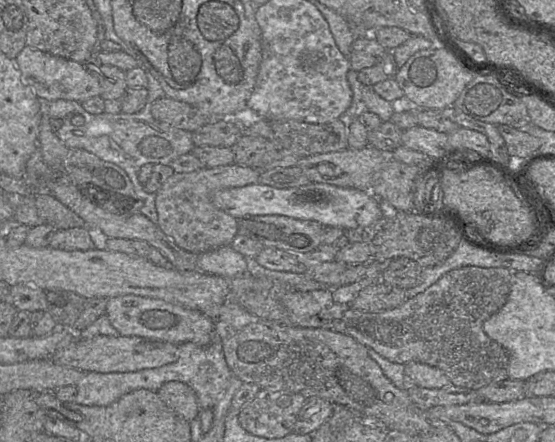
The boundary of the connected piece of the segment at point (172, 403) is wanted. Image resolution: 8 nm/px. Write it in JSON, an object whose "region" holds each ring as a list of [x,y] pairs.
{"region":[[[171,381],[163,384],[156,393],[167,407],[184,420],[190,422],[198,416],[200,407],[197,397],[188,385]]]}

